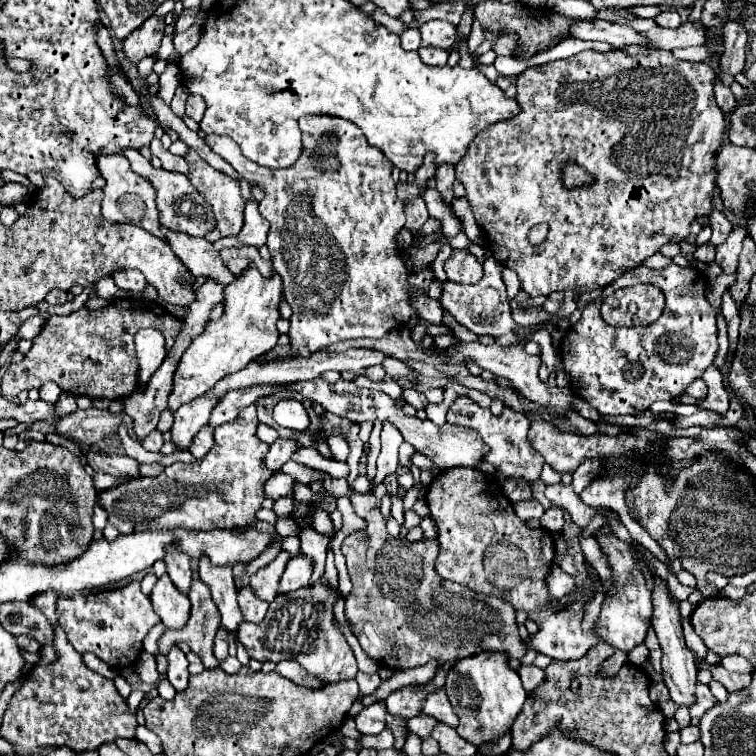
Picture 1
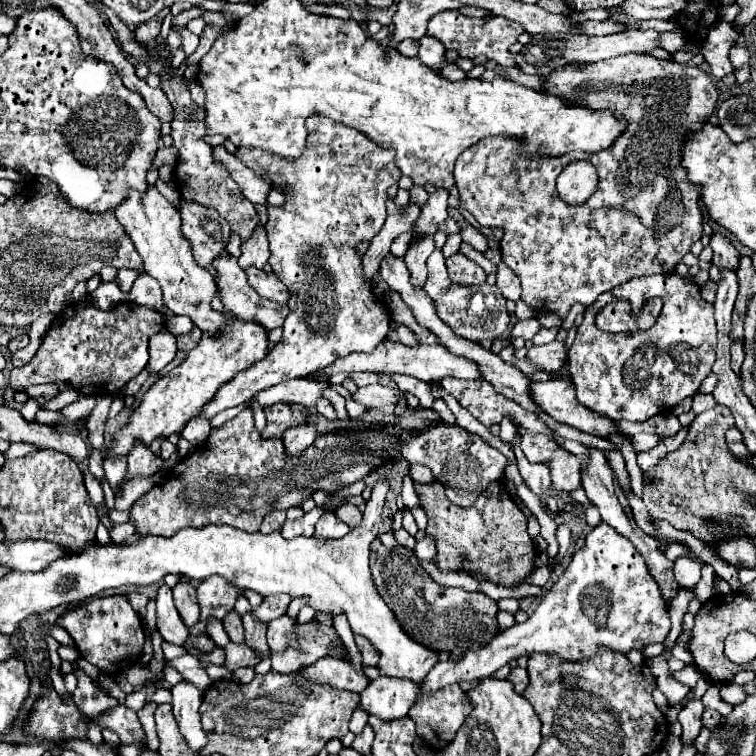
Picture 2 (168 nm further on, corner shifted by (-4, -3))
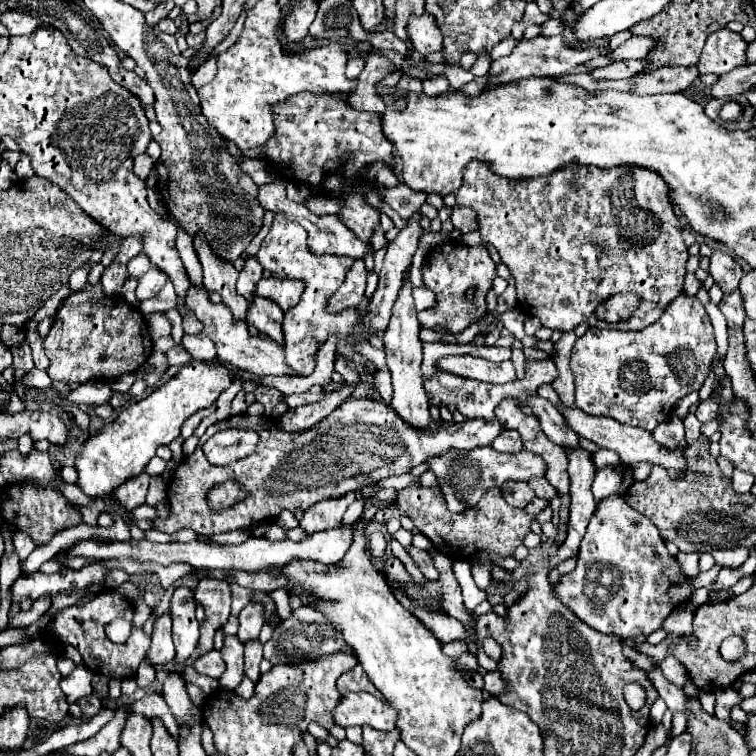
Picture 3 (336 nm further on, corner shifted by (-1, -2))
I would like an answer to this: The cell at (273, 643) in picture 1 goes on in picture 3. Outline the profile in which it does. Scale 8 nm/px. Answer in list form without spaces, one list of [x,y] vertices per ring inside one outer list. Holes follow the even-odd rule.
[[[212,650],[204,656],[200,656],[196,662],[194,662],[194,668],[198,674],[204,674],[204,676],[210,676],[210,678],[220,678],[222,676],[222,670],[226,670],[226,664],[222,662],[222,654]]]

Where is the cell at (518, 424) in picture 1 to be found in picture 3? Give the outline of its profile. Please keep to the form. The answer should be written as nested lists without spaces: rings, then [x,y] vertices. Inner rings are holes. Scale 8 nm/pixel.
[[[532,478],[528,484],[530,484],[530,488],[534,490],[534,494],[536,494],[538,498],[542,498],[542,500],[552,500],[552,498],[556,496],[554,486],[550,486],[550,482],[548,482],[546,478]]]

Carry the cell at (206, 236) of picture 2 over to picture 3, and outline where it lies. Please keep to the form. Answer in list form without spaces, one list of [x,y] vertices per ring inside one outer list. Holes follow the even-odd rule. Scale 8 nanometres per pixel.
[[[202,234],[194,238],[194,248],[198,252],[200,264],[204,266],[204,286],[206,290],[214,290],[222,296],[222,302],[230,308],[234,320],[246,320],[248,302],[236,292],[236,278],[238,270],[228,262],[218,262],[210,250],[206,250],[206,242],[202,242]]]

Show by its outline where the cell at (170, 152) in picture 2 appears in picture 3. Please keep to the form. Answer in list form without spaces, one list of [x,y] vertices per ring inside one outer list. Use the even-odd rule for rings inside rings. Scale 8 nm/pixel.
[[[140,154],[140,156],[134,158],[134,174],[136,174],[140,180],[144,180],[144,178],[150,174],[152,166],[154,166],[154,162],[152,162],[152,158],[150,158],[148,154]]]

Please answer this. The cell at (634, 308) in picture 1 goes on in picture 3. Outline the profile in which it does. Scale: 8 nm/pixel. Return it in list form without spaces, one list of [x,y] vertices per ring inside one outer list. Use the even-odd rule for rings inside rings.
[[[470,162],[470,166],[466,166],[464,170],[464,182],[460,186],[460,190],[456,192],[456,202],[458,206],[470,206],[476,210],[478,214],[478,222],[480,222],[480,234],[482,240],[492,244],[502,262],[510,268],[514,280],[516,280],[516,292],[518,292],[518,308],[524,314],[536,316],[542,326],[550,328],[550,330],[560,330],[560,332],[568,332],[574,330],[578,324],[588,324],[588,326],[597,328],[615,328],[623,331],[639,331],[642,328],[654,324],[662,312],[666,310],[666,306],[682,294],[682,284],[684,284],[684,276],[686,276],[686,260],[688,260],[688,252],[686,252],[686,244],[682,240],[682,224],[678,220],[678,216],[674,214],[674,206],[670,204],[670,200],[666,198],[666,182],[662,182],[662,178],[658,178],[658,174],[654,174],[652,170],[642,170],[642,168],[618,168],[618,170],[598,170],[596,166],[568,166],[566,170],[560,170],[558,174],[550,174],[550,178],[534,178],[534,180],[522,180],[522,182],[506,182],[506,178],[498,178],[496,174],[490,174],[488,166],[482,166],[480,162]],[[624,292],[634,292],[640,294],[640,306],[636,313],[628,318],[615,324],[604,322],[596,318],[596,306],[602,304],[604,300],[608,300],[614,294],[624,294]]]

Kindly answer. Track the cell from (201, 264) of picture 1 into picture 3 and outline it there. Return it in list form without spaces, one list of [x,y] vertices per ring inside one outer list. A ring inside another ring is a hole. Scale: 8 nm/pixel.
[[[254,296],[254,306],[250,306],[246,322],[256,326],[262,334],[276,340],[278,344],[284,344],[284,332],[282,332],[282,320],[284,314],[274,306],[274,302],[266,302],[266,298]]]

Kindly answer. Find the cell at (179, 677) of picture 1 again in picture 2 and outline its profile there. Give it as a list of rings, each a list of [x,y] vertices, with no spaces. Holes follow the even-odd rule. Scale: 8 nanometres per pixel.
[[[189,681],[177,683],[171,689],[171,693],[173,693],[171,705],[173,705],[175,719],[179,723],[179,729],[187,739],[189,747],[199,751],[201,747],[205,747],[205,733],[199,723],[199,705],[201,705],[203,693]]]

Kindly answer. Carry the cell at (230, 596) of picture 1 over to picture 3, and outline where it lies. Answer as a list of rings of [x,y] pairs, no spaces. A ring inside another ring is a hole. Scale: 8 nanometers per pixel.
[[[236,636],[224,638],[222,658],[226,662],[226,672],[218,680],[220,688],[234,692],[236,686],[242,682],[242,676],[244,676],[244,646],[238,642]]]

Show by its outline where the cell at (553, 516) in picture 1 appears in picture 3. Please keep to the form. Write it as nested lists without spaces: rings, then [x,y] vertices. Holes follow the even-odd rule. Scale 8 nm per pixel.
[[[506,482],[502,484],[502,494],[504,494],[504,500],[512,506],[512,508],[524,508],[532,498],[534,498],[534,492],[530,490],[528,482]]]

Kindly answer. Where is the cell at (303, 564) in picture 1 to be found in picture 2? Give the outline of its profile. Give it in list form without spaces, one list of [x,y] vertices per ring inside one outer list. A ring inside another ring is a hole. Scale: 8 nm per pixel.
[[[281,593],[281,595],[269,595],[263,599],[261,607],[253,611],[255,619],[263,621],[263,623],[269,623],[277,617],[281,617],[285,611],[287,611],[287,605],[291,603],[291,595],[287,593]]]

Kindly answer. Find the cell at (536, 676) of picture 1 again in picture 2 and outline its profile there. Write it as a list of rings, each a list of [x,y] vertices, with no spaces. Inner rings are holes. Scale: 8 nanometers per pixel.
[[[515,667],[515,669],[509,673],[507,679],[513,681],[517,693],[523,693],[523,691],[527,689],[527,685],[529,685],[529,675],[527,675],[527,671],[521,669],[521,667]]]

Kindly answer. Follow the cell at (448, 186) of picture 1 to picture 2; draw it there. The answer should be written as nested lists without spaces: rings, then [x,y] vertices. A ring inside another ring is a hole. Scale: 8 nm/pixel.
[[[443,187],[437,189],[429,201],[425,203],[425,207],[421,207],[421,215],[413,227],[415,235],[433,235],[437,231],[437,227],[449,217],[447,215],[447,199],[449,199],[449,191],[445,191]]]

